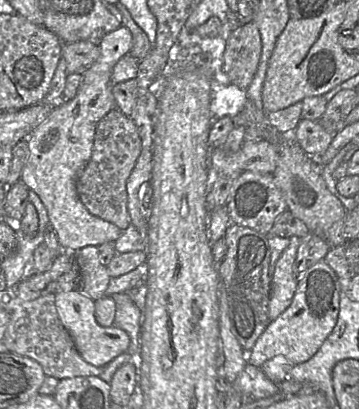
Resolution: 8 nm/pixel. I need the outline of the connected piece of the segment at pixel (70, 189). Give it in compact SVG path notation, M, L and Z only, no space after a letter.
M124 26L102 37L97 45L99 57L86 71L77 94L56 106L51 114L28 137L29 154L20 181L36 193L45 205L51 227L61 247L74 251L80 269L80 283L76 290L97 301L106 295L110 275L99 260L98 246L114 242L121 234L116 225L92 215L78 197L76 182L80 171L92 155L94 135L98 122L116 108L112 88L112 71L116 63L129 54L132 34Z

